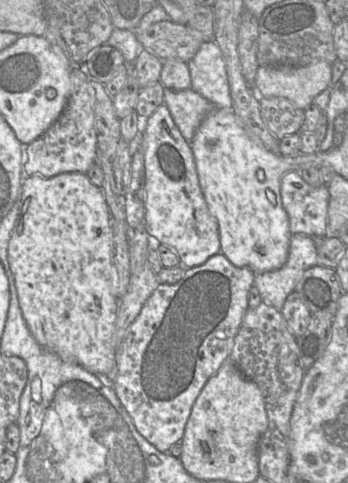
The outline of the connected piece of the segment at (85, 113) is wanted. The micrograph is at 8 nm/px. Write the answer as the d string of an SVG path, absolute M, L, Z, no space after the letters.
M78 66L70 71L71 92L57 120L38 138L23 148L24 175L53 177L65 172L84 173L96 163L97 134L94 116L94 90Z

